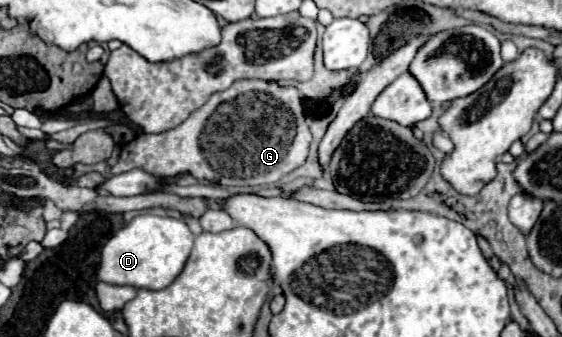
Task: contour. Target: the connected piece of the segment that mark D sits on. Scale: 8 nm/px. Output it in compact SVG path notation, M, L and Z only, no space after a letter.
M136 215L130 223L118 229L100 251L98 265L98 281L108 285L130 285L134 289L164 289L168 287L184 269L190 251L192 251L194 235L182 219L160 217L160 215Z

